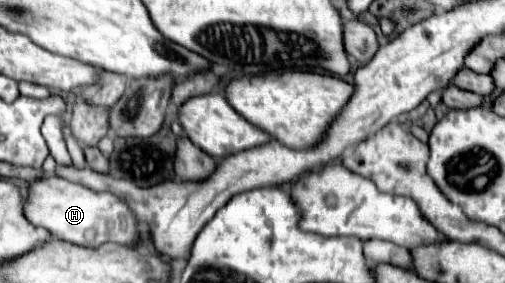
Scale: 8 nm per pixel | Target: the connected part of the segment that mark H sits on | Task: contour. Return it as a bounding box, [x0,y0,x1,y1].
[22,175,138,247]

